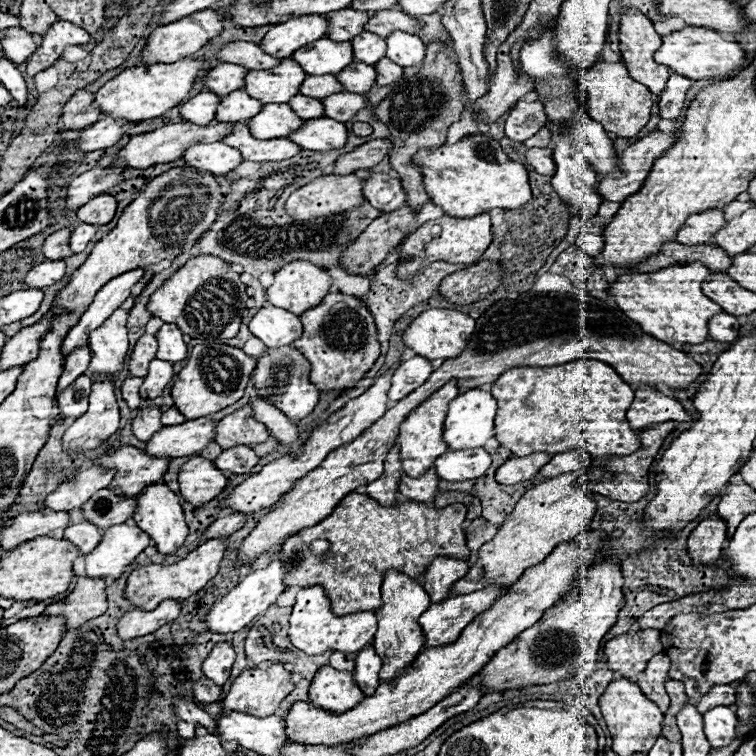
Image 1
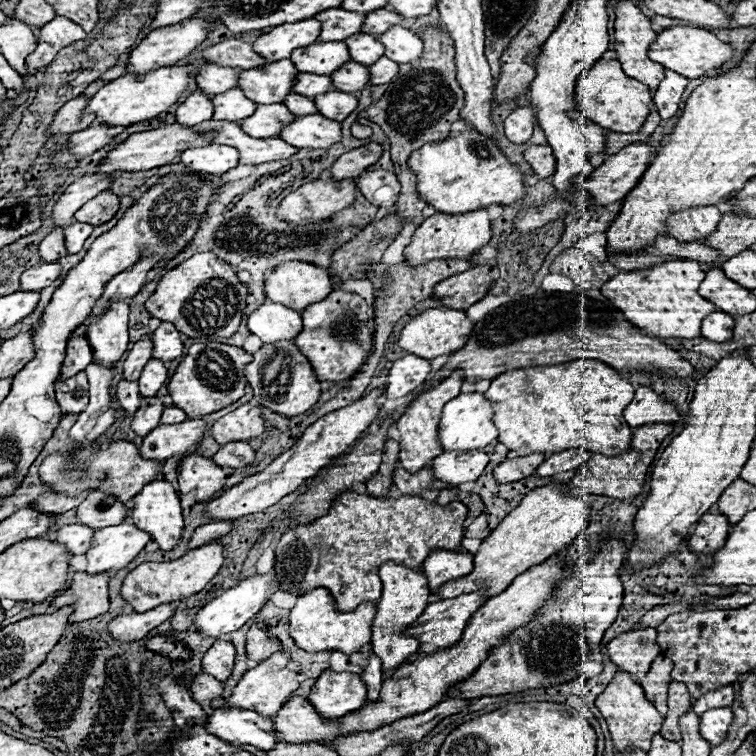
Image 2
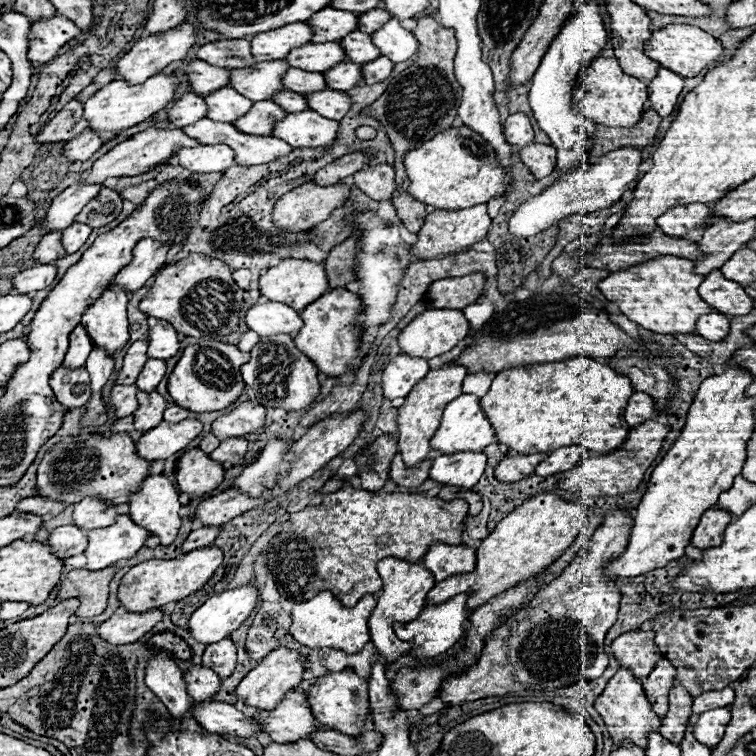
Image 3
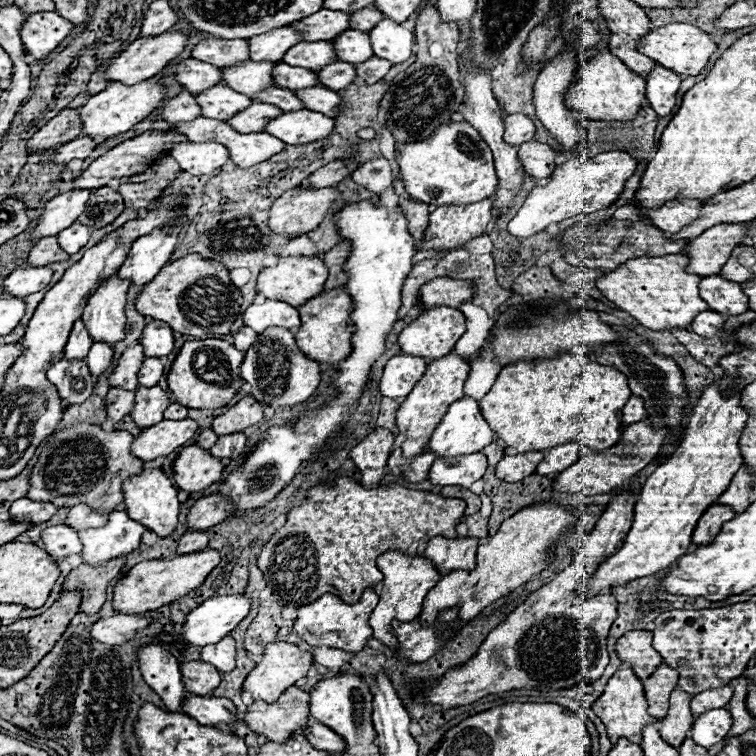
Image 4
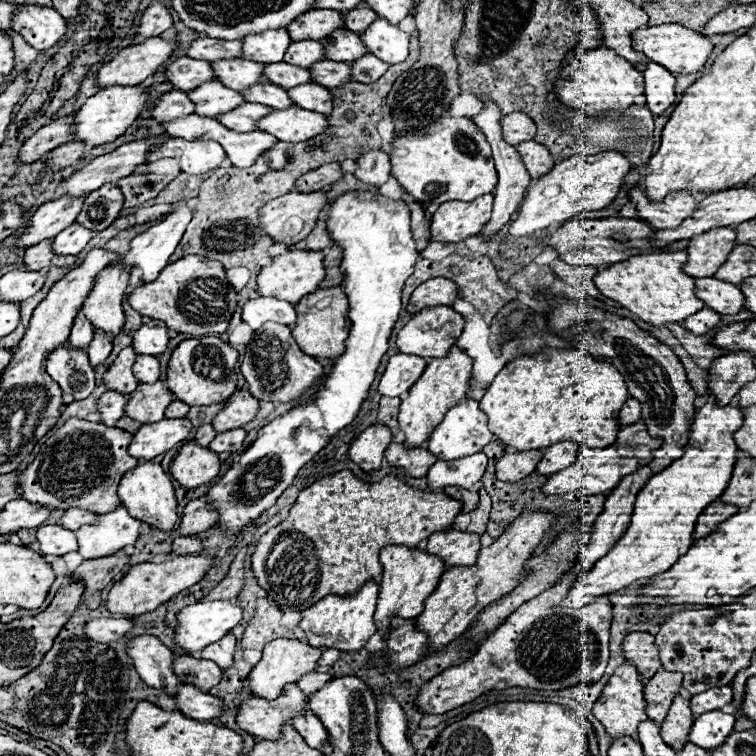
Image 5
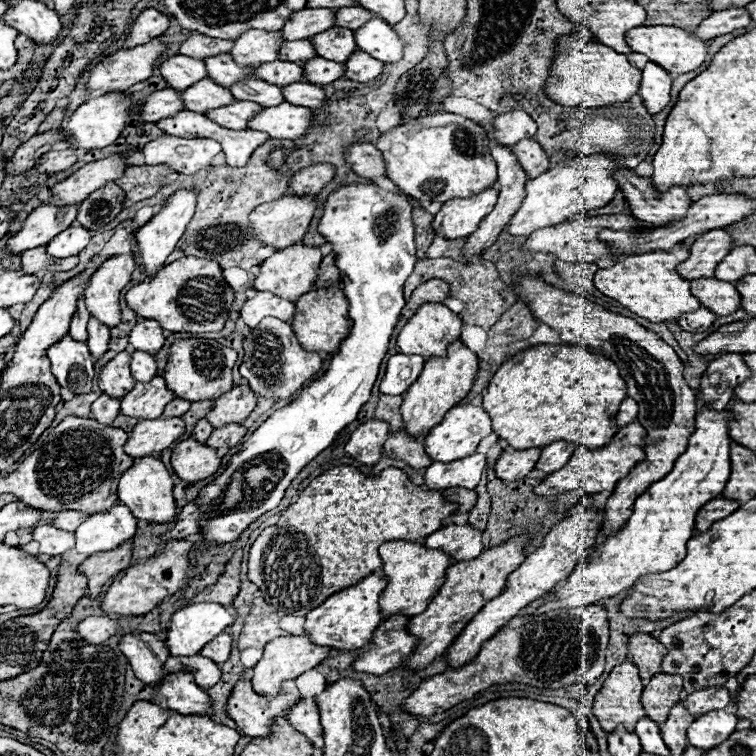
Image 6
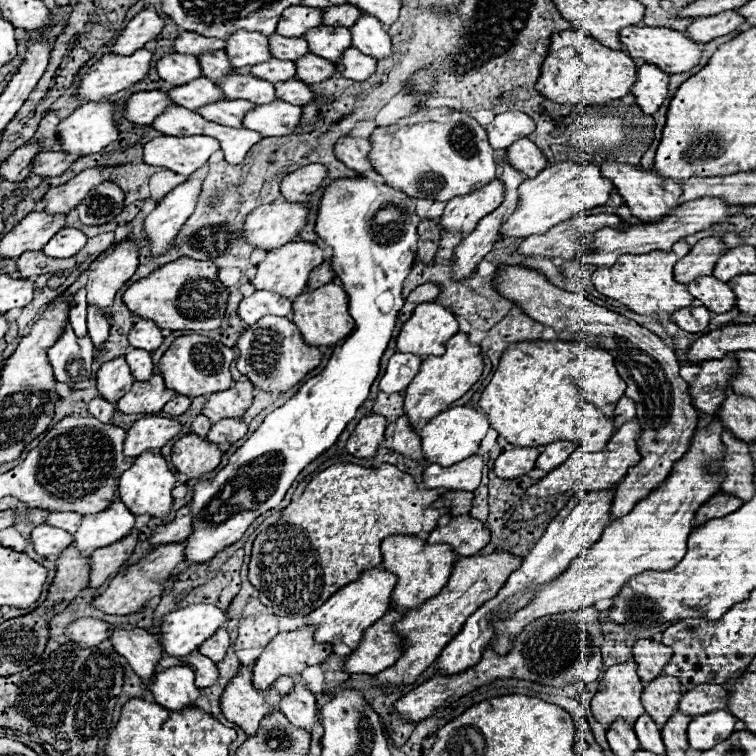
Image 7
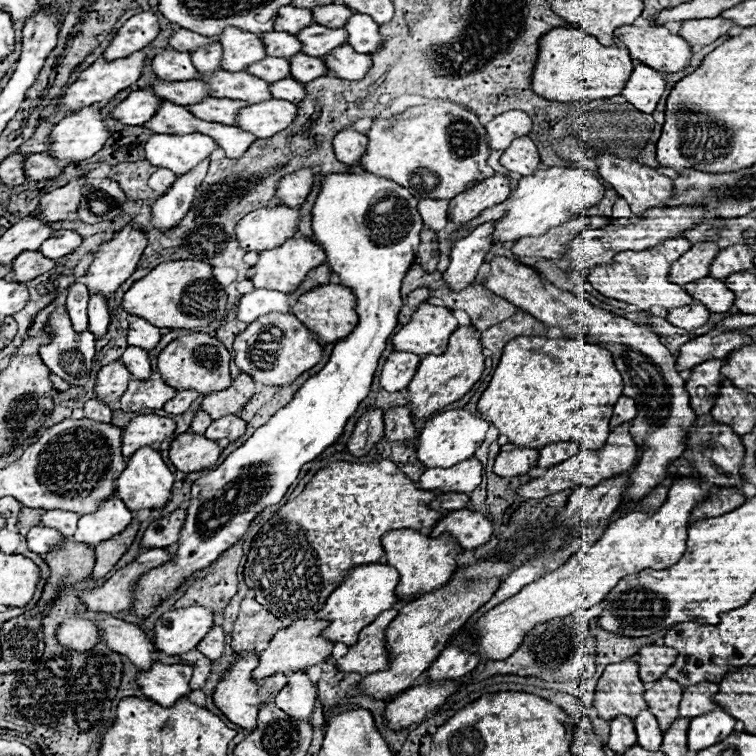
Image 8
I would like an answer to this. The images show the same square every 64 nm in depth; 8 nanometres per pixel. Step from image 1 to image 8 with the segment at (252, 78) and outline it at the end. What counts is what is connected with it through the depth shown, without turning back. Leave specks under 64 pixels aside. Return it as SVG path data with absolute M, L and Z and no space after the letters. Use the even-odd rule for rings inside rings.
M208 44L208 48L198 48L192 52L192 62L198 72L210 74L214 70L220 70L222 60L222 46L220 44Z

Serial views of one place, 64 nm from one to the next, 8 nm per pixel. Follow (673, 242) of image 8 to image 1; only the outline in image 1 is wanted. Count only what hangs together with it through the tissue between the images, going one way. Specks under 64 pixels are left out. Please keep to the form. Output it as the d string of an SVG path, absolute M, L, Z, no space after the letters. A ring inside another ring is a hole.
M672 264L670 268L662 268L658 272L648 274L622 274L616 282L610 284L608 294L614 296L618 308L634 320L646 334L668 342L682 342L682 344L702 344L708 340L708 320L714 314L720 314L722 308L706 298L700 290L700 284L708 276L708 268L704 264Z

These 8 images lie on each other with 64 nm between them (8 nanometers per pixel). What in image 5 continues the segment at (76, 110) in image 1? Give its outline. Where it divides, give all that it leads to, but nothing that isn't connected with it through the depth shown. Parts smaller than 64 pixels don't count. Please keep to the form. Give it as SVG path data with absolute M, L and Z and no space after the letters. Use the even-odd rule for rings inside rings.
M64 116L60 120L54 120L52 124L46 124L44 128L40 128L20 148L20 152L18 152L20 164L32 164L32 162L40 160L46 152L54 150L58 144L64 144L64 142L74 140L74 134L70 130L72 120L74 120L74 116Z

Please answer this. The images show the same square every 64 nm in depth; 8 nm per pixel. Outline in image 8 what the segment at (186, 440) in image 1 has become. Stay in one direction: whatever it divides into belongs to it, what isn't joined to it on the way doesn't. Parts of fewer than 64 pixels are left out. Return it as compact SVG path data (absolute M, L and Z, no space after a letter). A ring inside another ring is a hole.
M156 414L136 416L128 422L126 428L122 428L122 454L130 458L142 446L160 444L168 434L174 432L174 428L176 424L170 418Z

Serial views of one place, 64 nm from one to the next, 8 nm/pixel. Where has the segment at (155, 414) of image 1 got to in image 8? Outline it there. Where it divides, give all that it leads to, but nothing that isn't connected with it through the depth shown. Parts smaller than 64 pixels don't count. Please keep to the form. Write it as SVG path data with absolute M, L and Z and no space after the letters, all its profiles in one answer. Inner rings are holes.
M152 372L148 380L136 380L132 378L128 382L128 390L122 394L118 406L122 410L142 410L142 408L154 408L160 410L164 408L166 400L174 398L176 390L168 384L164 384L162 376L158 372Z

